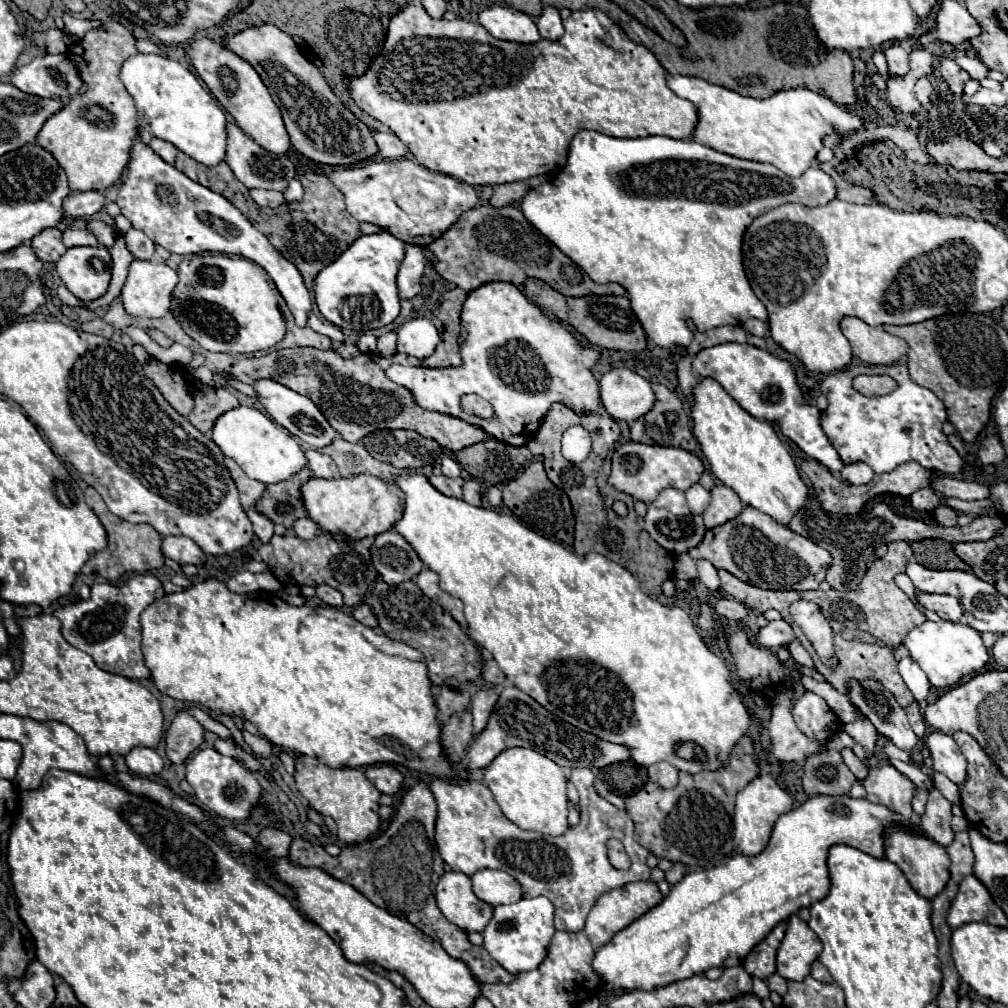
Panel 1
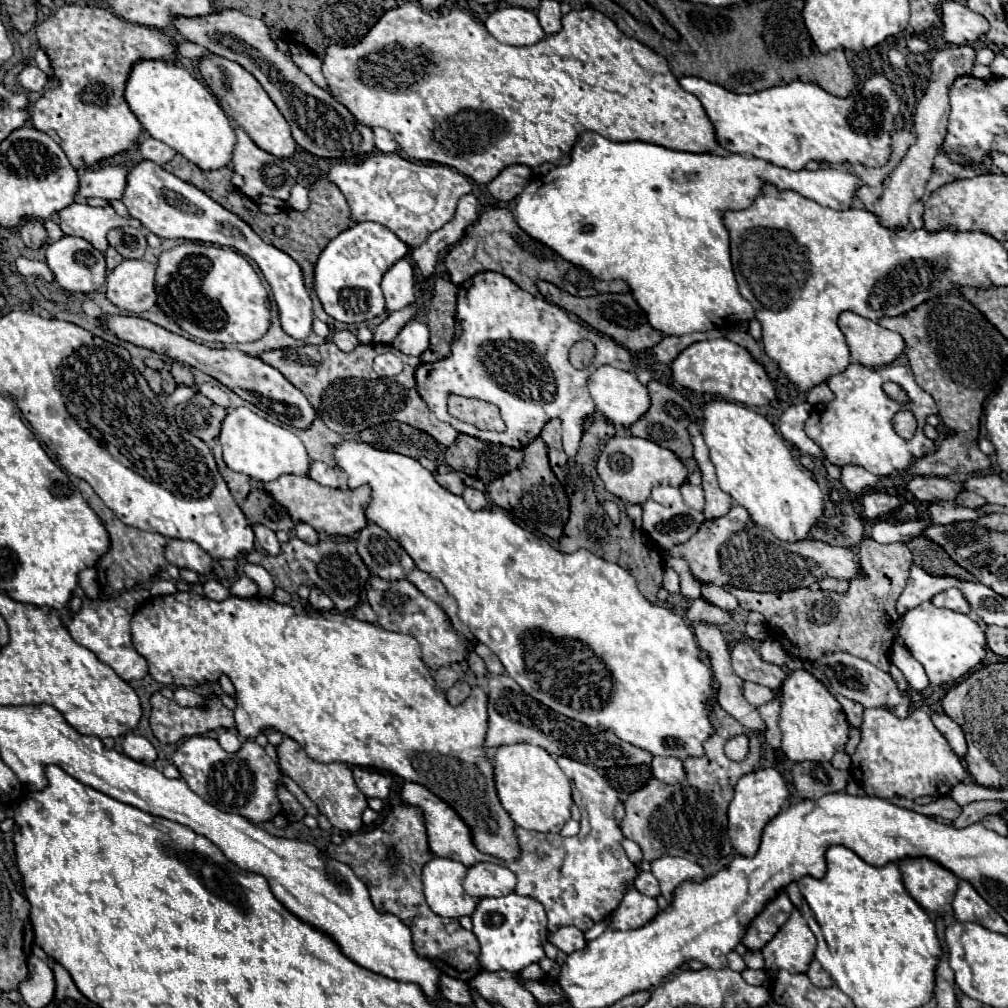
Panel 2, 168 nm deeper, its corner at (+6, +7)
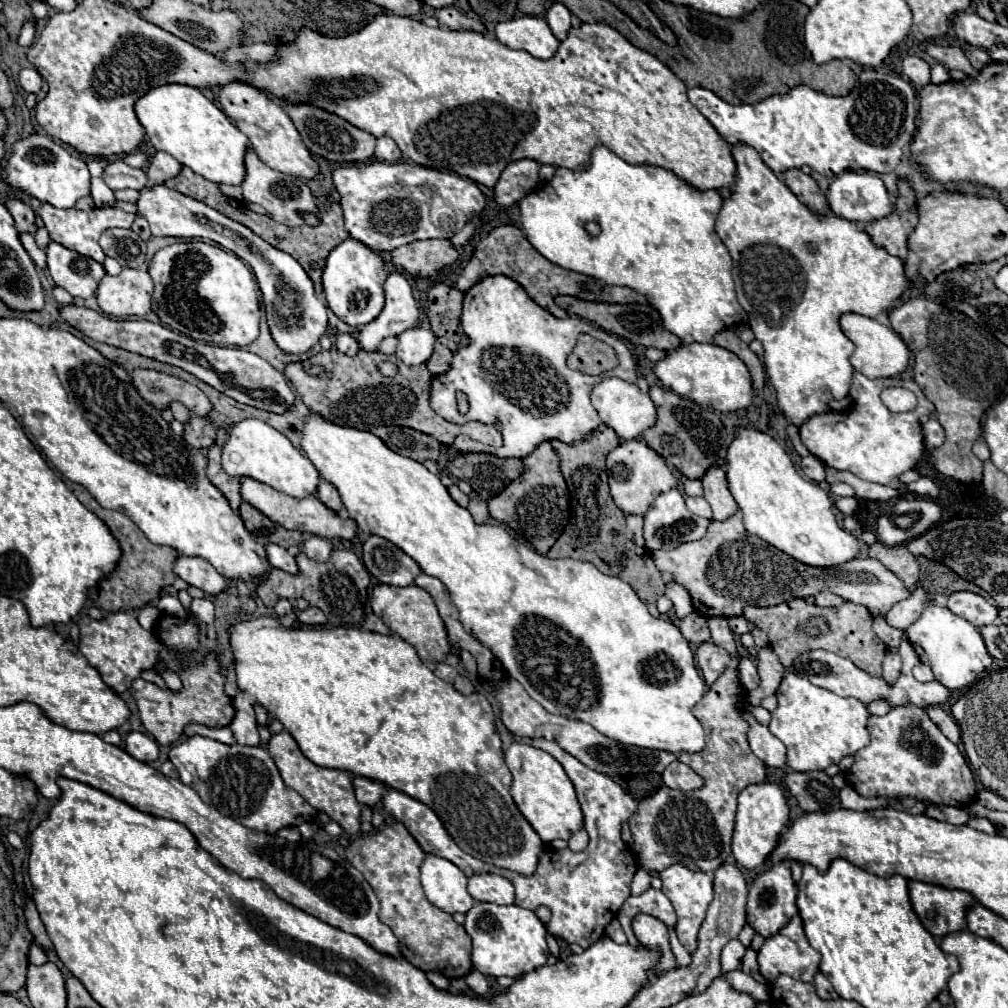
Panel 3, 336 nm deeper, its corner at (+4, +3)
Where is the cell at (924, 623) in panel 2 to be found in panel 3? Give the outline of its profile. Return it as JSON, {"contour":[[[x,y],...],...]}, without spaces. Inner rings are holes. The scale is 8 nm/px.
{"contour":[[[930,603],[924,609],[924,613],[918,617],[918,621],[914,621],[906,629],[906,633],[920,661],[926,663],[932,669],[934,677],[948,689],[964,689],[972,685],[992,665],[992,657],[988,655],[978,629],[946,607],[938,607]]]}

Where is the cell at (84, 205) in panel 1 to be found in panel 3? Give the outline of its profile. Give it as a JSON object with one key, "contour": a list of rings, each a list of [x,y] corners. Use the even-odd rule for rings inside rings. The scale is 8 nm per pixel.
{"contour":[[[114,161],[106,171],[104,171],[104,181],[110,189],[136,189],[140,191],[148,177],[142,169],[134,169],[134,167],[128,167],[126,163],[122,161]]]}

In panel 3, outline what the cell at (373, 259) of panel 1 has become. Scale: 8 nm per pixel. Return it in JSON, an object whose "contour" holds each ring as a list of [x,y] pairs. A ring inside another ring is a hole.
{"contour":[[[346,239],[340,243],[328,257],[322,283],[324,283],[324,295],[328,301],[328,307],[348,325],[352,327],[362,327],[370,321],[374,321],[382,307],[384,307],[384,281],[386,281],[386,271],[384,271],[384,259],[380,253],[374,253],[368,245],[356,241],[356,239]]]}

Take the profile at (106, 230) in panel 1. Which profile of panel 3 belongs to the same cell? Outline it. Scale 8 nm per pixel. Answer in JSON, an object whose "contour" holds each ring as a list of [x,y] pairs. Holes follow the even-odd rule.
{"contour":[[[42,203],[38,209],[38,215],[42,217],[50,239],[60,243],[66,249],[72,249],[84,257],[92,257],[94,261],[102,263],[106,259],[106,255],[102,253],[100,245],[98,245],[98,237],[110,229],[110,227],[130,227],[134,221],[134,215],[124,213],[118,207],[104,207],[104,209],[90,209],[90,211],[76,211],[76,209],[58,209],[54,205]]]}

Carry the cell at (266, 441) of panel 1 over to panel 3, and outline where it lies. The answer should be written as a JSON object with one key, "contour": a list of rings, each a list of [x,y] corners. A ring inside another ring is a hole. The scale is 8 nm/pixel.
{"contour":[[[244,419],[234,425],[230,439],[226,441],[226,445],[222,449],[222,469],[232,477],[248,475],[248,477],[262,481],[262,483],[274,487],[276,491],[282,491],[296,499],[314,495],[316,487],[320,483],[320,475],[318,475],[316,467],[302,455],[302,451],[296,449],[274,427],[270,427],[258,419]]]}

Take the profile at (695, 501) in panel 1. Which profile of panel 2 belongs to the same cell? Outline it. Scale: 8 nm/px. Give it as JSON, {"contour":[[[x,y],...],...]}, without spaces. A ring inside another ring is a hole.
{"contour":[[[684,483],[684,485],[680,487],[680,491],[682,491],[682,497],[684,497],[686,505],[690,505],[692,509],[702,511],[702,507],[704,507],[704,489],[702,489],[702,487]]]}

